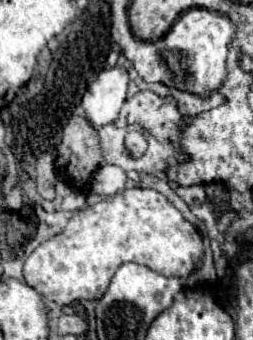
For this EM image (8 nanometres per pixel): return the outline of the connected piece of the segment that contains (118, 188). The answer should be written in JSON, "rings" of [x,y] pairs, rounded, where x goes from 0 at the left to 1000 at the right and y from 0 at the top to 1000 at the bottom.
{"rings":[[[403,482],[364,524],[356,565],[395,576],[451,576],[498,553],[498,535],[506,535],[506,518],[482,494]]]}

